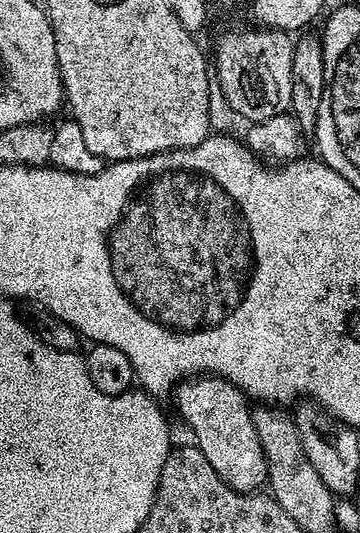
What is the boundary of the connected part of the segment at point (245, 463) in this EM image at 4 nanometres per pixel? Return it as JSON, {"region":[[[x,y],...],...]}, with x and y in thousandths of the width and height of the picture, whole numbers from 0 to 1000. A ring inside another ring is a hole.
{"region":[[[542,705],[486,726],[481,749],[514,797],[531,805],[539,835],[592,871],[592,886],[625,901],[661,927],[706,927],[733,917],[742,901],[742,865],[703,803],[700,764],[675,734],[625,709]]]}

